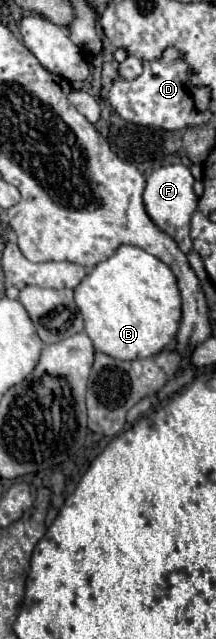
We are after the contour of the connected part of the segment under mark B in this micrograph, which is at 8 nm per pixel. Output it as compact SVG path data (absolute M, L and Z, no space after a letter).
M123 244L115 250L113 256L99 262L75 288L75 304L85 320L85 332L93 340L95 350L117 360L139 360L153 356L167 348L179 330L181 296L177 290L177 280L159 258L137 246Z

